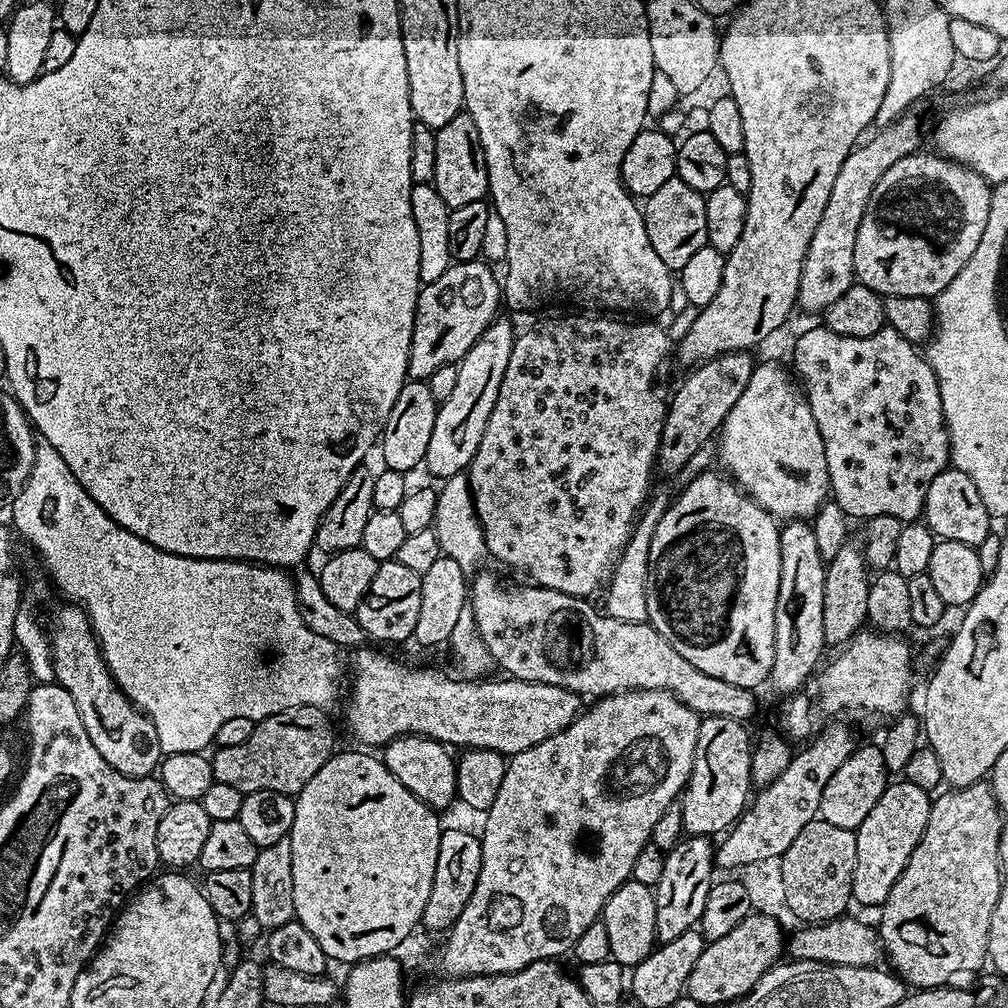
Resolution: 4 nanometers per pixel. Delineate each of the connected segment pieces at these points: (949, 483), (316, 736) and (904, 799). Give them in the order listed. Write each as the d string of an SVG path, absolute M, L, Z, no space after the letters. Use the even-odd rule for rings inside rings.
M951 466L939 472L928 483L922 520L933 536L941 540L969 544L974 549L994 531L994 519L986 512L985 503L978 494L978 486L974 486L974 482L965 472Z
M294 706L255 721L250 738L242 746L216 748L211 753L213 781L234 786L234 790L245 794L274 790L295 797L337 751L336 732L328 716L331 715L318 706Z
M907 782L899 783L889 783L880 803L874 810L870 810L867 820L862 821L860 827L855 829L858 865L854 870L852 900L856 904L883 905L894 882L898 882L901 868L906 866L908 853L915 848L924 833L928 821L929 793ZM896 804L901 804L904 809L896 812Z

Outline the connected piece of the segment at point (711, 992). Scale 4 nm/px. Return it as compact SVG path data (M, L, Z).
M753 911L745 920L738 922L738 926L730 930L730 934L705 943L702 958L698 958L698 962L694 962L694 970L690 970L687 999L696 1000L702 1006L726 1006L730 1001L746 995L785 955L786 932L784 936L775 919L775 915Z

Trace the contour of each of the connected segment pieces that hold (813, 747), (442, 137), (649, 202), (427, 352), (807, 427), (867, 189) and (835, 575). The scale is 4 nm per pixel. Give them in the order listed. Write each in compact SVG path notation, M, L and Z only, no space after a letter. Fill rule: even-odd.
M832 724L818 736L819 734L805 743L801 752L799 749L793 755L790 766L772 784L755 793L745 812L721 839L725 840L718 844L717 869L743 870L758 859L781 858L793 845L794 838L805 829L806 824L819 817L822 790L826 790L826 782L834 778L842 762L846 762L846 758L850 758L850 754L856 751L858 741L844 724Z
M461 112L453 120L435 131L436 160L433 187L441 201L451 210L484 200L488 191L488 166L483 145L471 115Z
M677 176L648 196L642 206L647 237L658 258L668 269L679 272L691 255L707 245L710 225L705 218L705 197L687 186Z
M483 259L449 263L448 269L429 279L416 300L412 341L408 355L409 381L429 381L436 370L458 365L502 308L502 284Z
M764 360L761 364L759 361L753 367L750 382L746 390L742 390L742 398L738 398L724 420L724 427L718 433L718 441L720 440L721 454L728 456L727 471L734 477L735 483L761 508L772 513L773 517L785 516L783 519L788 522L807 521L815 517L830 496L826 450L822 434L818 430L818 422L808 405L808 397L794 383L789 369L785 368L776 360Z
M906 112L892 122L883 133L874 132L859 143L847 156L838 177L834 180L826 210L816 227L814 238L807 250L808 259L804 262L800 275L800 304L808 310L825 310L855 283L853 270L854 242L857 241L858 226L867 212L872 199L874 186L882 174L904 157L911 156L922 147L922 126L913 112Z
M849 542L827 563L823 590L823 636L827 647L840 648L861 631L868 619L868 596L872 576L863 547Z

